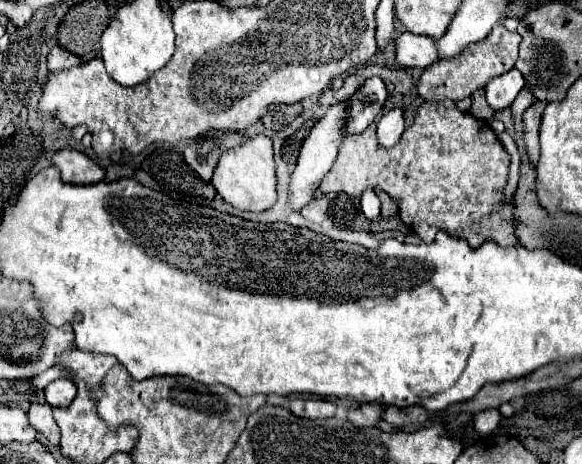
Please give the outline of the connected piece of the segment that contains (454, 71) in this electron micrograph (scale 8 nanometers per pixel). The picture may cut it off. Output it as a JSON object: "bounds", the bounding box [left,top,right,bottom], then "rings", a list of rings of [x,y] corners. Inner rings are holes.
{"bounds":[418,25,520,103],"rings":[[[496,25],[486,39],[478,43],[470,43],[470,47],[462,51],[462,55],[440,59],[430,67],[426,67],[418,79],[418,95],[424,101],[434,101],[434,103],[444,99],[460,101],[464,97],[470,97],[476,89],[482,89],[492,77],[498,77],[514,67],[518,59],[518,45],[520,45],[518,33],[510,33],[506,27]]]}

